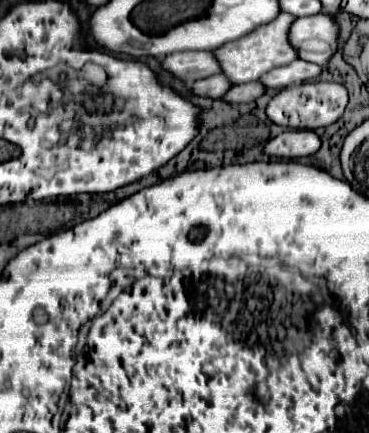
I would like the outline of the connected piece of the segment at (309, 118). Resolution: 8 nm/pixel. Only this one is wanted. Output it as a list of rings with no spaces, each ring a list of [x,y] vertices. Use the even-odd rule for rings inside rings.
[[[303,82],[291,88],[279,90],[271,99],[266,114],[268,118],[279,126],[295,128],[295,130],[317,130],[335,124],[349,102],[347,88],[337,82]]]

